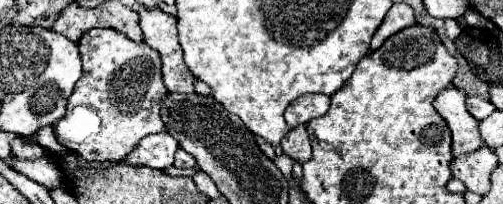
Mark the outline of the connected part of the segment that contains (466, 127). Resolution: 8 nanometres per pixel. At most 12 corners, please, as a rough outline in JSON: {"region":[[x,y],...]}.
{"region":[[447,86],[435,110],[453,134],[453,154],[483,146],[479,122],[465,108],[467,92]]}

